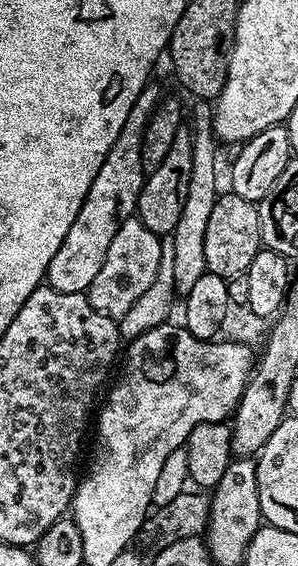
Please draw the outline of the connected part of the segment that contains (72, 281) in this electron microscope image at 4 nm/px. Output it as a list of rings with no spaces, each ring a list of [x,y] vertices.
[[[154,83],[147,84],[140,91],[132,111],[128,111],[128,119],[124,119],[124,127],[120,127],[120,135],[116,135],[112,151],[108,151],[100,171],[96,171],[96,179],[92,179],[92,187],[88,187],[88,195],[76,215],[76,223],[68,227],[68,235],[64,235],[60,251],[56,251],[56,255],[52,255],[52,263],[48,263],[44,281],[56,291],[86,293],[100,267],[104,267],[104,255],[108,255],[108,246],[116,231],[120,231],[122,224],[137,210],[144,180],[142,140],[148,119],[157,109],[159,100],[157,87]]]

